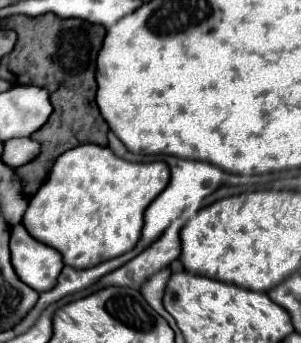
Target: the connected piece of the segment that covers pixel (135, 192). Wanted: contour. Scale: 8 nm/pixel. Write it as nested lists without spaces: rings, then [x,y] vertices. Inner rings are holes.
[[[79,145],[65,151],[55,161],[45,185],[31,197],[31,209],[27,209],[27,217],[23,217],[23,225],[35,239],[61,251],[65,265],[75,269],[95,267],[131,251],[137,245],[145,225],[143,215],[153,199],[169,185],[169,179],[171,171],[165,161],[131,163],[117,157],[109,147]]]

